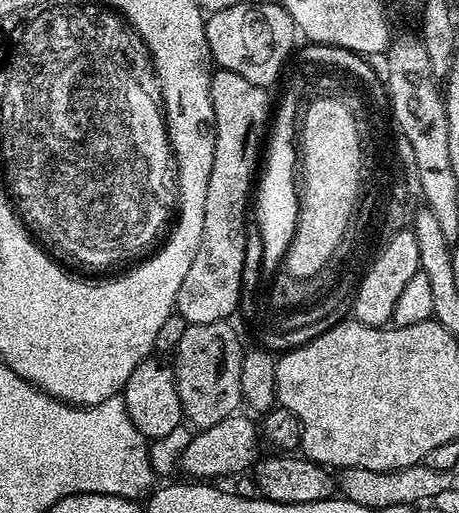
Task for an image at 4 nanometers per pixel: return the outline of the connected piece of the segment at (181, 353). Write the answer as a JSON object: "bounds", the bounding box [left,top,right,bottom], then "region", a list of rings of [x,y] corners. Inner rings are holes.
{"bounds":[171,323,242,430],"region":[[[211,323],[211,327],[203,327],[202,325],[186,325],[183,331],[183,339],[179,339],[179,347],[171,354],[171,364],[173,366],[173,374],[175,375],[175,383],[179,391],[179,399],[181,400],[181,411],[186,422],[193,424],[194,430],[206,429],[207,427],[215,427],[215,423],[223,423],[223,419],[234,416],[242,408],[242,401],[221,401],[221,375],[219,375],[219,367],[221,367],[221,355],[217,353],[217,335],[211,333],[215,327],[215,323]]]}

